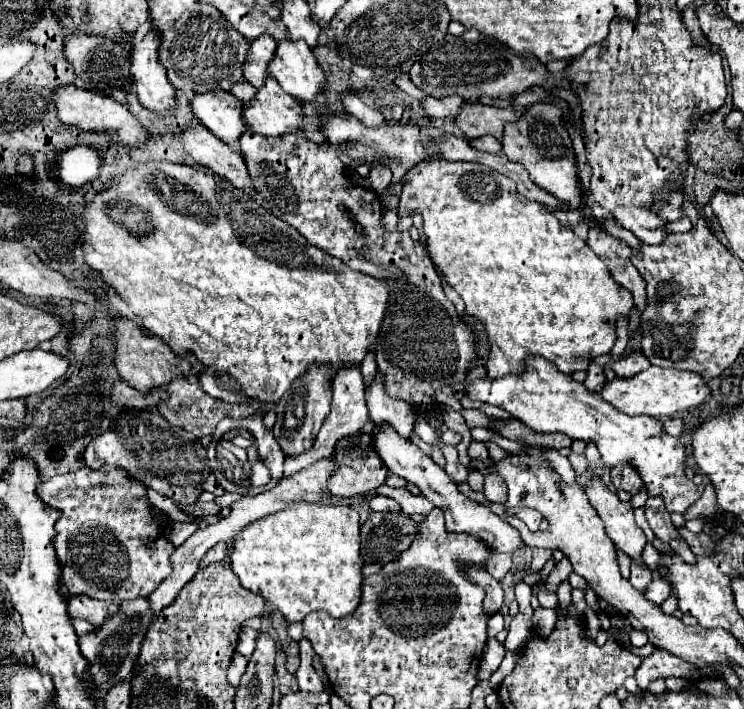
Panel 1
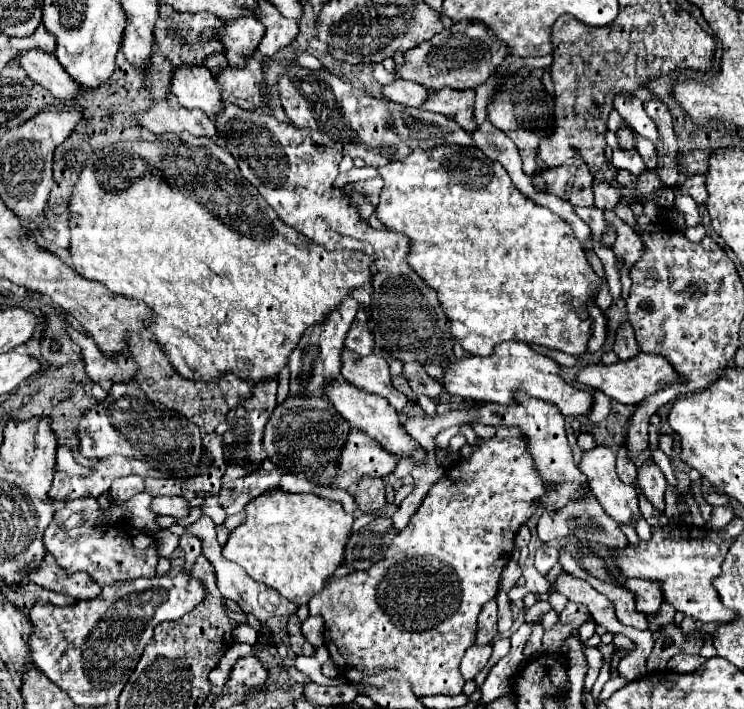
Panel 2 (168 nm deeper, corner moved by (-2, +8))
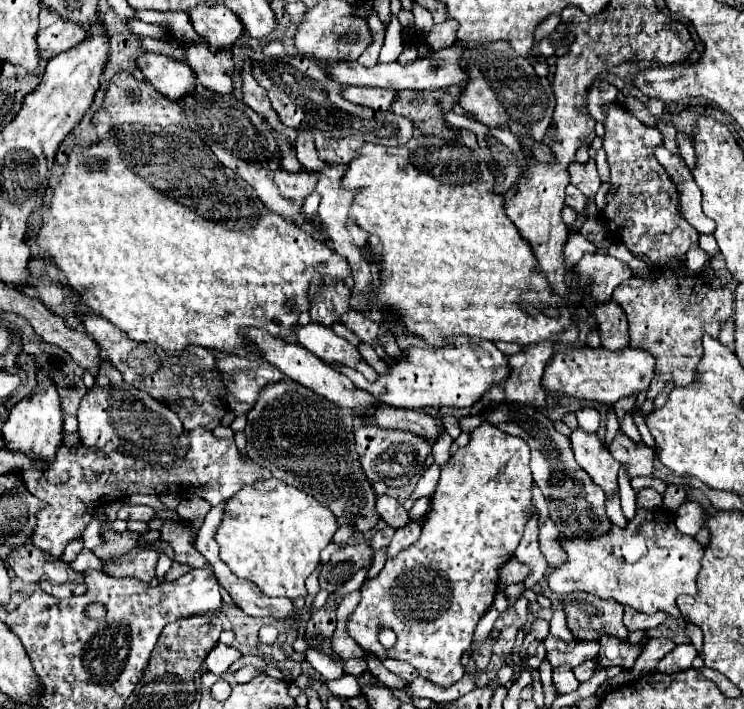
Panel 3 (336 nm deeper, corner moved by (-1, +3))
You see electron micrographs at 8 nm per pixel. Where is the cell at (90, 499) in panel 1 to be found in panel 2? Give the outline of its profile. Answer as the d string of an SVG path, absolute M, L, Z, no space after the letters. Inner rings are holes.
M73 500L73 502L67 502L59 512L55 512L53 522L43 534L43 542L45 542L45 548L57 558L57 564L63 566L69 574L79 570L87 572L99 586L105 586L117 580L133 580L141 576L153 578L155 566L159 562L157 542L133 526L123 526L123 522L103 524L95 528L95 520L101 514L103 510L97 506L97 500ZM75 512L85 514L87 518L85 524L73 530L61 528L61 520L69 518Z

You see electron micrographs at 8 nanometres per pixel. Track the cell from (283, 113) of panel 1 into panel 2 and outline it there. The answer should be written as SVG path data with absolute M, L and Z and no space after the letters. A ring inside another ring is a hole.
M249 56L247 66L243 66L243 68L237 68L237 66L219 68L219 74L215 76L215 80L221 88L221 98L225 102L231 102L245 110L255 110L255 108L267 106L263 100L263 94L261 94L263 68L255 58Z

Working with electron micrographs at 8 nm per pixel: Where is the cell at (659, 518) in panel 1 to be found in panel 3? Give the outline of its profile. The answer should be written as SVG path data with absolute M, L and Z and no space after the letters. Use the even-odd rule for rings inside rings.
M618 431L608 449L622 465L626 465L628 477L642 477L654 473L654 451L644 443L636 443Z

